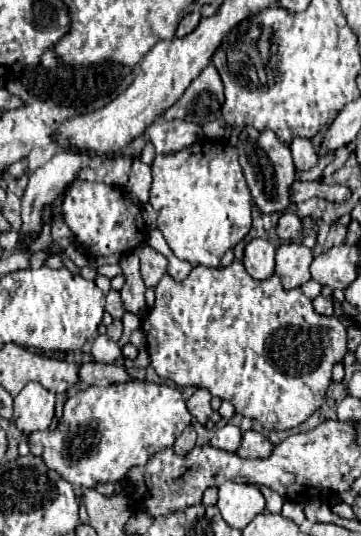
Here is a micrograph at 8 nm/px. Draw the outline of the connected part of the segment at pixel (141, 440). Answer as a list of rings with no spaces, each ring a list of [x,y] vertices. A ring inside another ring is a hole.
[[[130,379],[124,383],[112,383],[108,387],[88,387],[86,391],[74,393],[64,403],[64,415],[56,431],[32,431],[28,435],[28,445],[32,455],[42,457],[44,463],[68,483],[94,487],[108,481],[122,481],[132,467],[146,465],[154,453],[172,447],[190,421],[192,415],[186,409],[180,389],[146,379]]]

